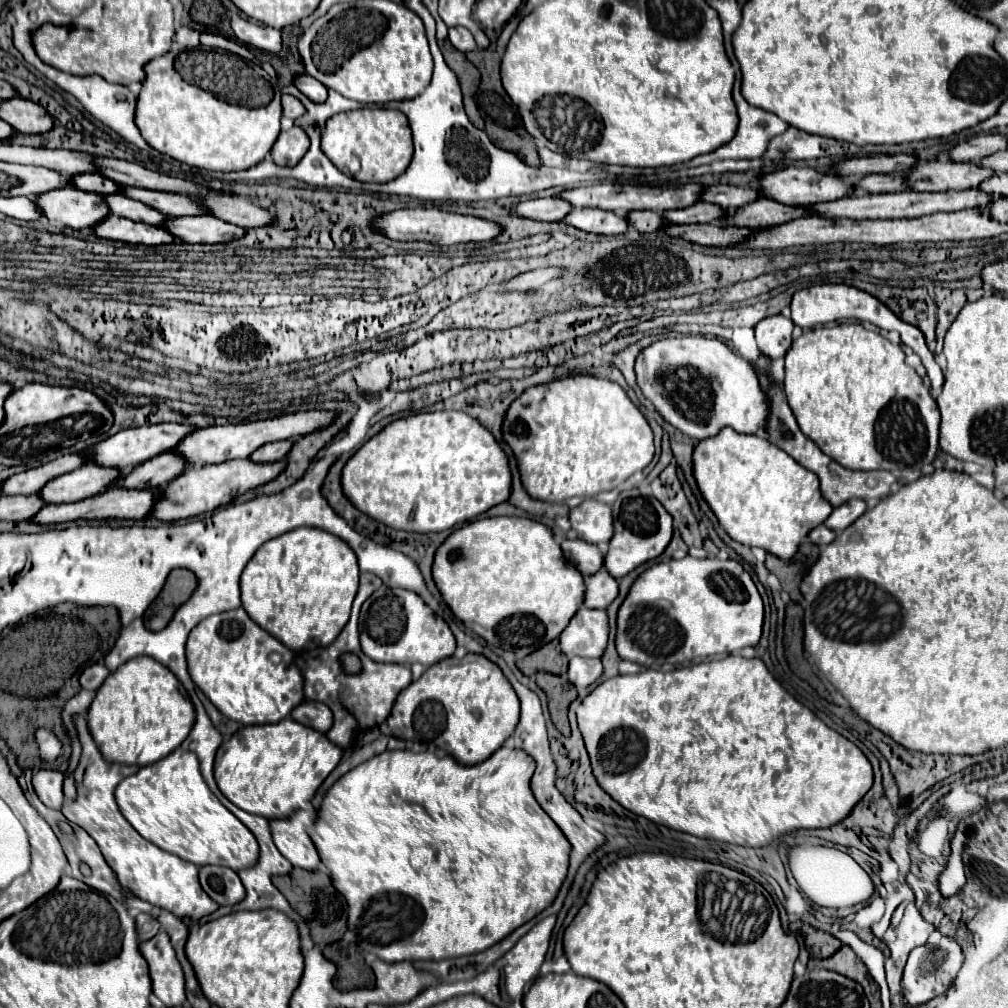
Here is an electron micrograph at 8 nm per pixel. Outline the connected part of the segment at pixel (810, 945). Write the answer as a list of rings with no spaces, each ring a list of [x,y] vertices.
[[[818,929],[810,931],[806,935],[804,943],[806,943],[806,949],[808,949],[812,959],[826,959],[826,957],[834,955],[840,949],[840,945],[842,945],[836,937],[832,937],[826,931],[818,931]]]

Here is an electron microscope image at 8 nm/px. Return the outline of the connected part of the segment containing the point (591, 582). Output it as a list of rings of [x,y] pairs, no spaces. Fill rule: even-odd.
[[[600,569],[600,573],[584,577],[584,585],[586,585],[584,607],[590,609],[606,609],[618,595],[618,583],[610,573],[606,573],[606,569]]]

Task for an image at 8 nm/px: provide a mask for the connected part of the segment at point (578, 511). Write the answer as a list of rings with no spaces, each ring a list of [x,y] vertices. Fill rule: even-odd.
[[[614,490],[607,494],[602,492],[596,499],[584,499],[578,507],[570,509],[570,525],[578,539],[594,545],[606,545],[614,533],[612,529],[612,505],[622,490]]]

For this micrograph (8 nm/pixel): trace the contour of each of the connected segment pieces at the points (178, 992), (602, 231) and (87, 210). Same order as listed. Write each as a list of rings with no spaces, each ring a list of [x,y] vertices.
[[[164,931],[156,933],[152,939],[140,943],[140,953],[148,963],[148,973],[152,979],[152,993],[166,1005],[178,1007],[186,1001],[184,993],[184,973],[176,961],[176,953]]]
[[[572,209],[562,223],[594,235],[622,235],[628,229],[624,215],[602,209]]]
[[[74,187],[42,193],[36,197],[36,205],[42,209],[42,213],[46,213],[48,221],[64,223],[82,231],[88,231],[110,213],[102,195],[78,191]]]

